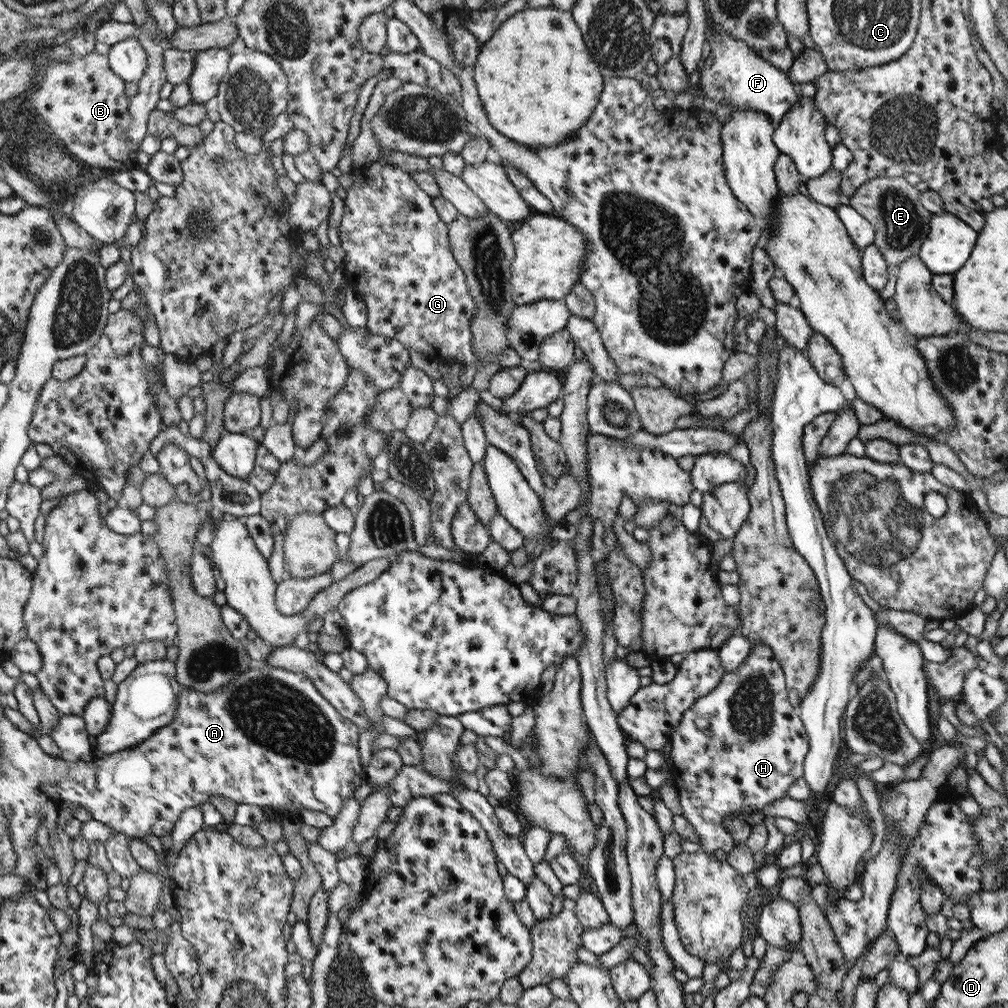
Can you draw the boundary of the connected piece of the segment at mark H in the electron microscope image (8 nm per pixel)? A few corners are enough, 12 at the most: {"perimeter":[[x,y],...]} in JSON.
{"perimeter":[[772,649],[692,703],[671,736],[695,847],[786,797],[809,738]]}

